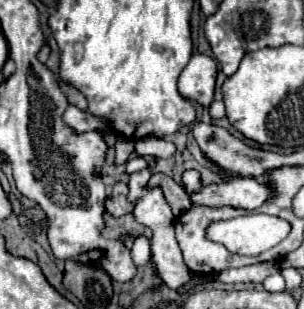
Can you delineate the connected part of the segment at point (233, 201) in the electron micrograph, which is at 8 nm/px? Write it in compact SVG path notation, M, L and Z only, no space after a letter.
M250 176L208 184L202 186L198 192L190 194L192 206L208 206L208 208L232 206L242 210L254 210L264 200L268 200L268 188L264 188L260 180Z

